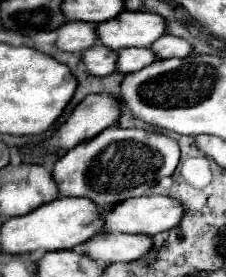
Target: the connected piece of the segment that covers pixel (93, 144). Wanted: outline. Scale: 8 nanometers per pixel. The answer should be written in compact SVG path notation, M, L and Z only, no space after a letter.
M114 126L92 140L84 140L58 158L52 176L58 182L60 196L84 196L98 206L114 206L126 198L148 194L160 178L174 174L178 158L178 144L170 136L152 130L124 130Z

